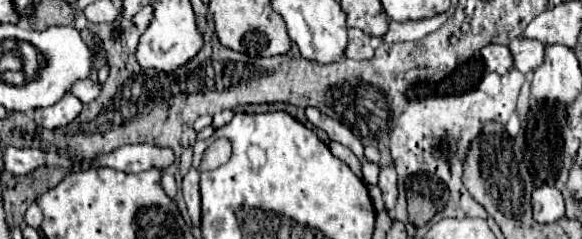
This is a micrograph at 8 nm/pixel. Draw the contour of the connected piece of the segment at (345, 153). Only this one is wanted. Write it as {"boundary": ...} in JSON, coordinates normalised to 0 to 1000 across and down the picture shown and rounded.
{"boundary":[[[565,598],[565,623],[572,632],[572,649],[576,649],[576,657],[582,657],[589,682],[596,682],[596,690],[600,690],[600,707],[603,707],[617,749],[624,749],[617,665],[603,640],[603,623],[596,623],[596,615],[593,615],[593,607],[586,607],[586,598]]]}

